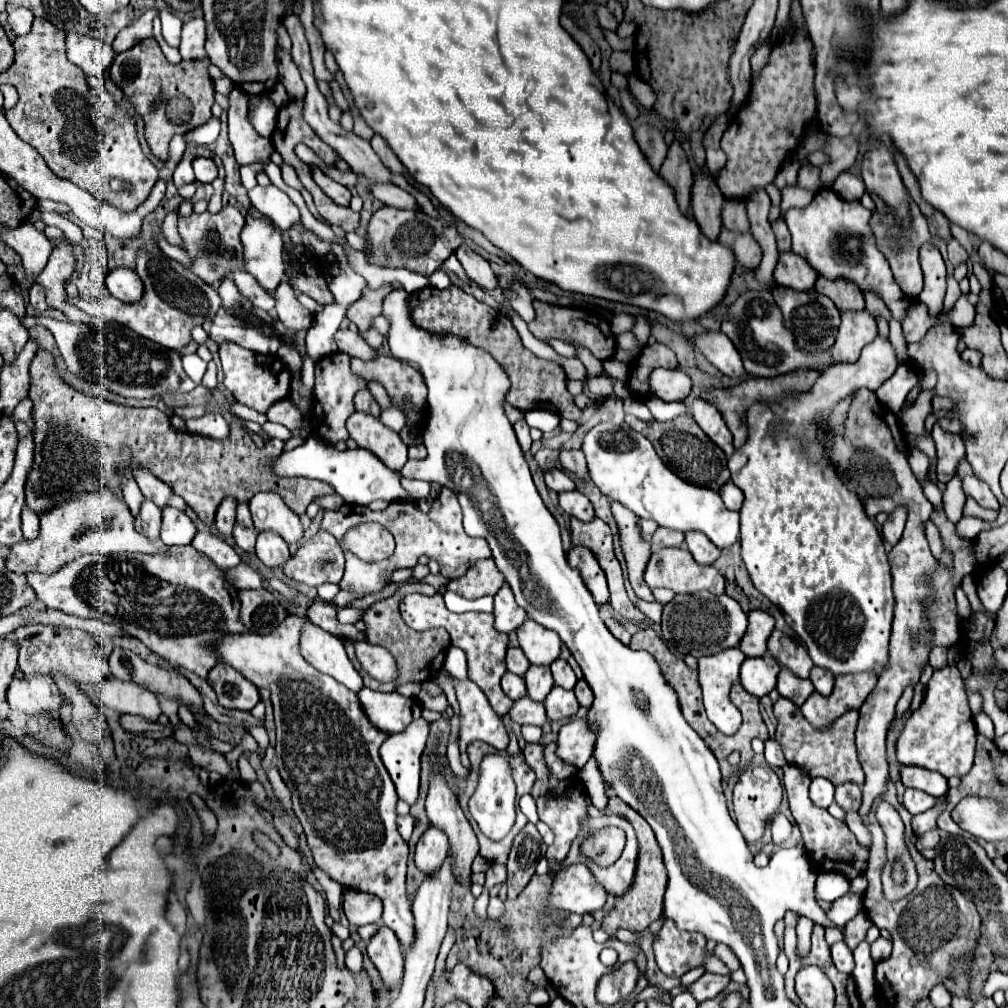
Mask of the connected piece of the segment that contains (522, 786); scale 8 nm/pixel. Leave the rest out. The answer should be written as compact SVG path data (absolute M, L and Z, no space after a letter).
M525 764L525 768L515 768L515 786L517 789L517 798L521 798L523 794L531 792L531 782L535 780L535 772Z

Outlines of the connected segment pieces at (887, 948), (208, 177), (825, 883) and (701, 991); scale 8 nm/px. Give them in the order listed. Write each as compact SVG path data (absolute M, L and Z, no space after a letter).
M879 938L879 940L875 940L875 942L871 944L871 956L873 956L875 962L889 958L889 954L891 954L891 940Z
M197 156L193 160L193 168L195 168L195 178L199 182L213 182L217 178L217 166L213 160L209 158L203 158L203 156Z
M817 874L817 884L815 884L815 894L819 900L833 902L849 892L851 884L847 878L841 878L841 874Z
M705 972L697 982L693 982L689 986L689 990L697 1002L705 1002L705 1000L711 1000L717 994L721 994L727 988L727 984L729 984L729 976Z

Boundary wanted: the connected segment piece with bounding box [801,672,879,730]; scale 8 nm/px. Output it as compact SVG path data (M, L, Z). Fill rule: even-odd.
M873 672L837 676L831 696L813 692L801 706L801 712L813 728L825 730L847 710L857 710L875 688L877 678L879 676Z

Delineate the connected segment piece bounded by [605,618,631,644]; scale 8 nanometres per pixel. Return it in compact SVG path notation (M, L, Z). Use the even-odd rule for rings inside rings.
M607 618L607 620L605 620L605 626L609 628L609 632L611 632L617 640L621 640L623 644L629 644L631 634L629 634L629 632L627 632L627 630L625 630L625 628L615 620L615 618Z

